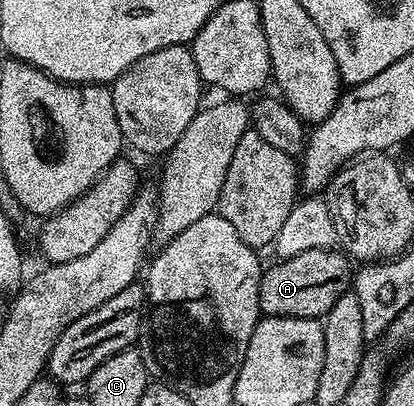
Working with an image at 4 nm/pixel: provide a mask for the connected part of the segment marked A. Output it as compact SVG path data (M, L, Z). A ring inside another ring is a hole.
M306 249L306 253L298 253L298 257L281 259L273 264L260 276L260 309L265 316L323 317L338 297L349 294L354 283L353 264L340 249Z

